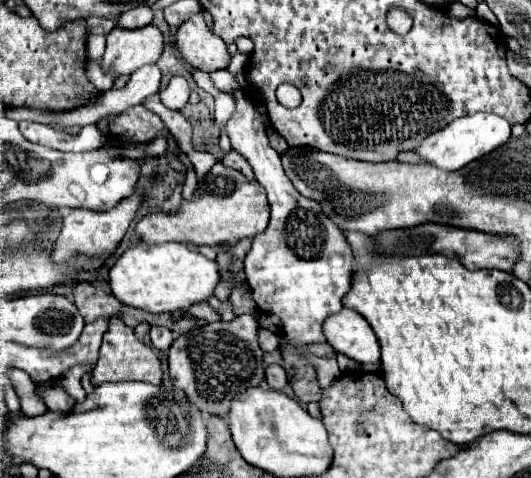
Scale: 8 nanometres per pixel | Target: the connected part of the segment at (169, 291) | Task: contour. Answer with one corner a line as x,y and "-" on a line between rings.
143,241
133,243
123,255
117,257
109,269
111,293
129,307
145,309
149,313
187,311
199,301
207,301
219,283
219,265
209,261
201,253
189,251
183,243
147,245

